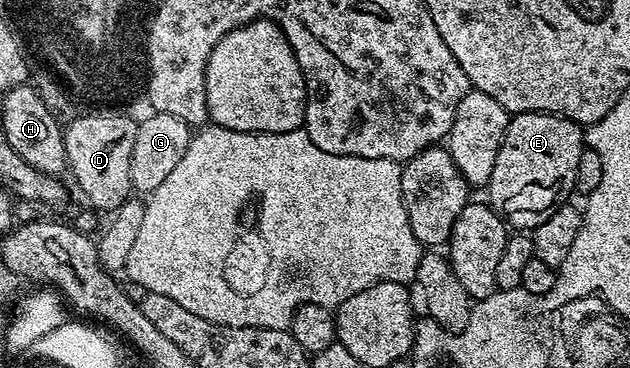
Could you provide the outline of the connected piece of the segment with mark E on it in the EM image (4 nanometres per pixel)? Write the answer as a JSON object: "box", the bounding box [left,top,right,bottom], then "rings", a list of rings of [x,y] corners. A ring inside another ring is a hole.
{"box":[486,113,585,231],"rings":[[[518,113],[515,114],[509,120],[508,130],[504,133],[504,142],[502,147],[498,151],[498,159],[494,159],[494,171],[490,175],[488,184],[486,186],[486,192],[488,192],[488,197],[486,197],[487,204],[491,205],[497,213],[503,215],[513,226],[517,225],[518,228],[524,229],[520,231],[531,231],[536,228],[536,226],[541,225],[544,222],[545,217],[548,216],[549,212],[561,203],[567,202],[569,200],[568,192],[571,194],[576,188],[576,172],[578,171],[578,161],[582,159],[582,155],[585,151],[584,144],[584,129],[577,125],[575,121],[566,119],[565,117],[558,117],[554,113]]]}

